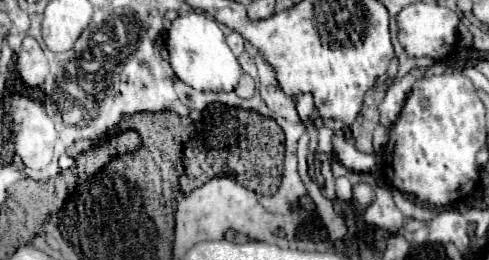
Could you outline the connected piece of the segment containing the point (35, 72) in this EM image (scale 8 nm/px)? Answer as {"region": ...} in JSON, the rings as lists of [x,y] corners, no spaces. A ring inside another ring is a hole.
{"region":[[[32,37],[24,39],[16,65],[18,65],[18,73],[20,73],[22,81],[30,87],[42,85],[48,77],[48,59],[42,53],[36,39],[32,39]]]}

